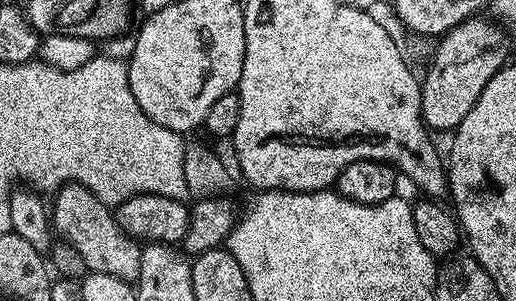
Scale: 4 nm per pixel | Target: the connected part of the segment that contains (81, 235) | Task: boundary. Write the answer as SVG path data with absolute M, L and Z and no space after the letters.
M81 185L78 189L64 189L64 197L58 197L60 198L60 209L51 206L51 220L54 221L60 217L60 227L56 233L64 229L63 233L59 235L61 238L68 233L63 240L78 256L82 257L88 271L114 275L129 283L139 282L141 242L124 233L116 221L113 210L93 194L88 197L91 191L88 190L87 193L84 193L85 189L87 189L85 185Z

